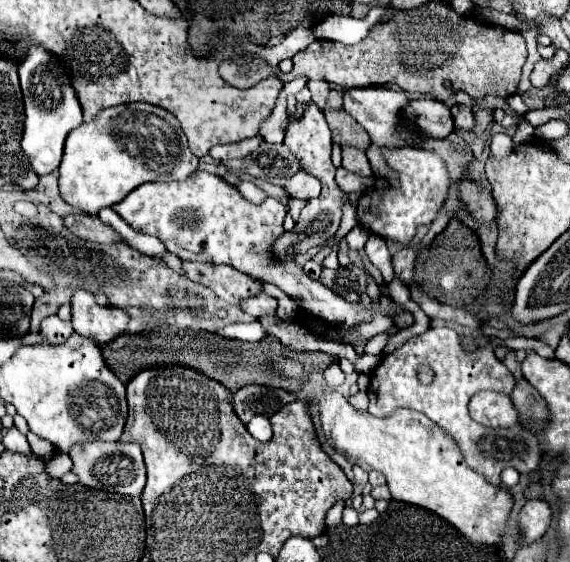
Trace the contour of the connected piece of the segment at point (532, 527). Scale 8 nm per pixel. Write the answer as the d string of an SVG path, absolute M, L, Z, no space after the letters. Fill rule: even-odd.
M527 500L519 514L519 526L521 526L521 546L531 544L533 540L541 538L551 524L551 508L545 500Z

